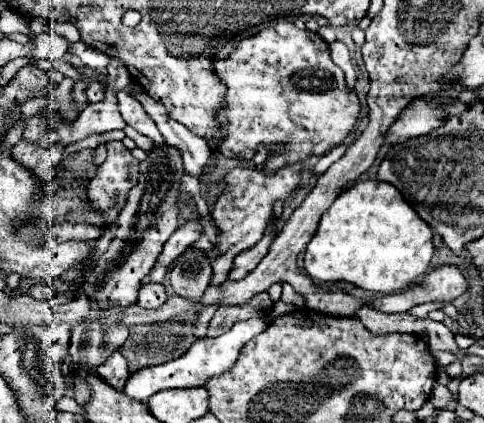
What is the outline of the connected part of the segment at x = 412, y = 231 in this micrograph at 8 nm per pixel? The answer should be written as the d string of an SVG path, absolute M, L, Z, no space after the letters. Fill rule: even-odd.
M358 181L344 189L322 215L316 235L306 247L304 267L312 279L344 279L388 295L416 283L428 271L432 257L432 229L414 213L402 193L386 181Z

